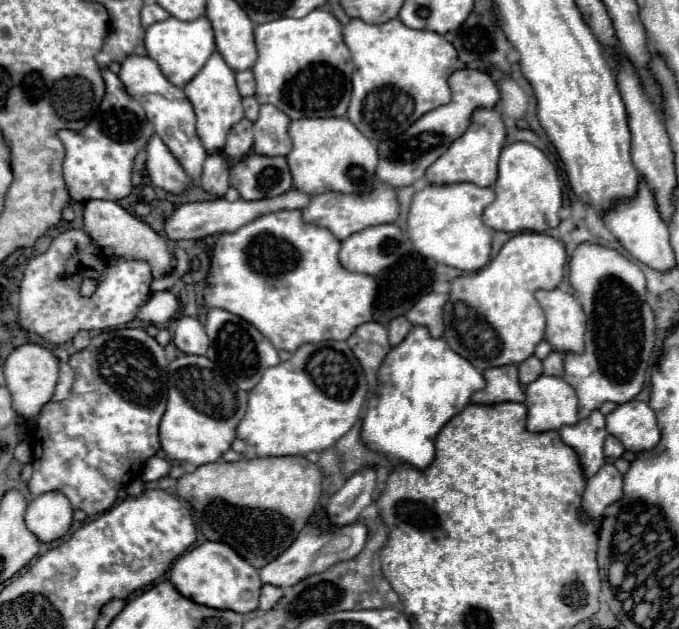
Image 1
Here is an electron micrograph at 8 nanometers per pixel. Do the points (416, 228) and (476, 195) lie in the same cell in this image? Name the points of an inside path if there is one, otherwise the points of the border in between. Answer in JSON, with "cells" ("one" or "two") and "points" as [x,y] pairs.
{"cells":"one","points":[[459,199],[465,187]]}

